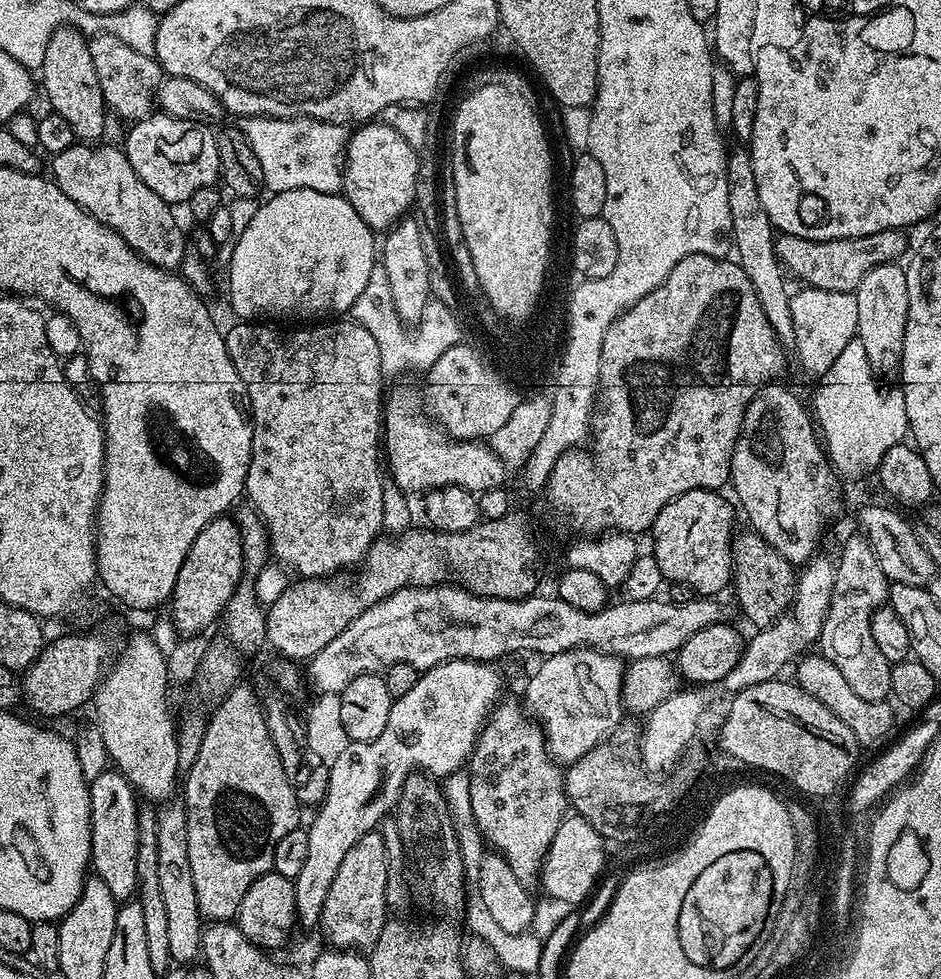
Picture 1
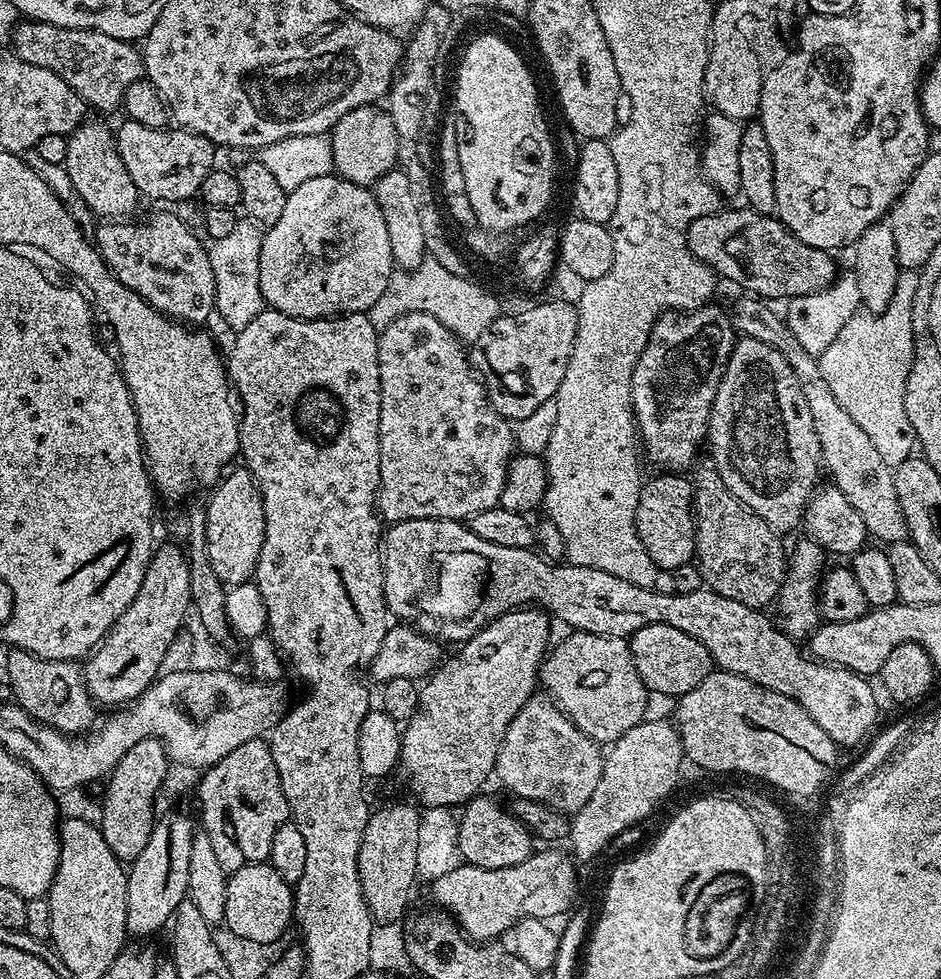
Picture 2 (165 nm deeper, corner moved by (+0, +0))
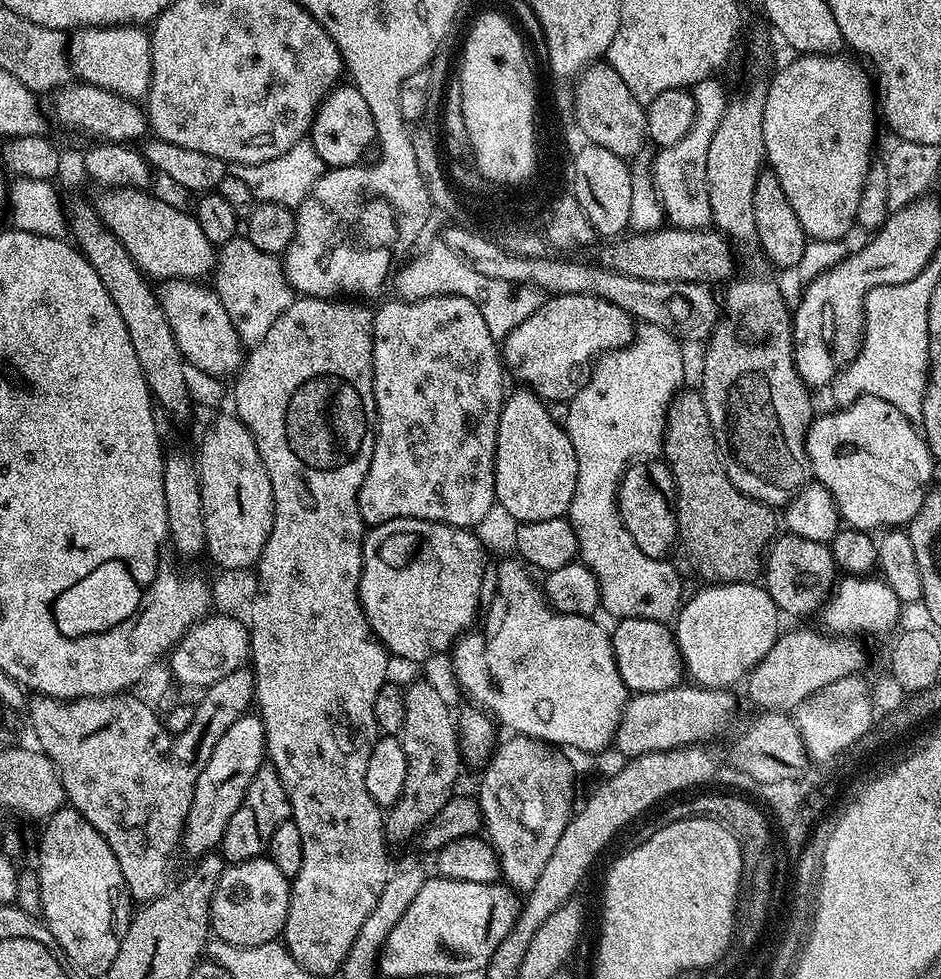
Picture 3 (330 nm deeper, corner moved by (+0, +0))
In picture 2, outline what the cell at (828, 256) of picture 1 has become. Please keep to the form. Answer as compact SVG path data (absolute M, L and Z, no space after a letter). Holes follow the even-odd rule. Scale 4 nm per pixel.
M747 206L698 218L688 227L688 249L701 262L740 288L768 302L814 294L830 286L838 275L836 260L827 248L806 246L775 215L763 216Z

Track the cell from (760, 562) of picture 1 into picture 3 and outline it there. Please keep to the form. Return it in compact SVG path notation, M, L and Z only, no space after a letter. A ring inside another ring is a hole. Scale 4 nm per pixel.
M681 390L673 396L670 403L668 403L668 413L664 419L664 446L662 449L662 459L667 464L670 471L672 471L672 481L676 483L676 530L678 533L679 543L682 545L683 551L687 552L692 558L695 571L700 572L705 576L705 581L715 582L718 584L724 583L742 583L744 581L755 581L761 575L764 567L764 557L766 549L772 543L774 537L777 535L776 520L778 524L778 516L776 516L771 507L767 504L759 504L754 498L750 498L746 494L742 494L742 490L738 490L738 486L734 486L734 482L730 482L730 478L724 469L724 461L720 459L720 451L716 445L714 438L714 430L710 426L710 414L706 414L706 406L704 405L703 395L699 391L687 392Z

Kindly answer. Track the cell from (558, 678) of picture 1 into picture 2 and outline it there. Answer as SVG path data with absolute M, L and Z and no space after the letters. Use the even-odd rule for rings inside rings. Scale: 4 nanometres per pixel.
M533 694L502 738L494 776L513 792L513 797L537 800L558 812L573 814L586 806L603 776L600 750L601 745L572 723L552 699Z

